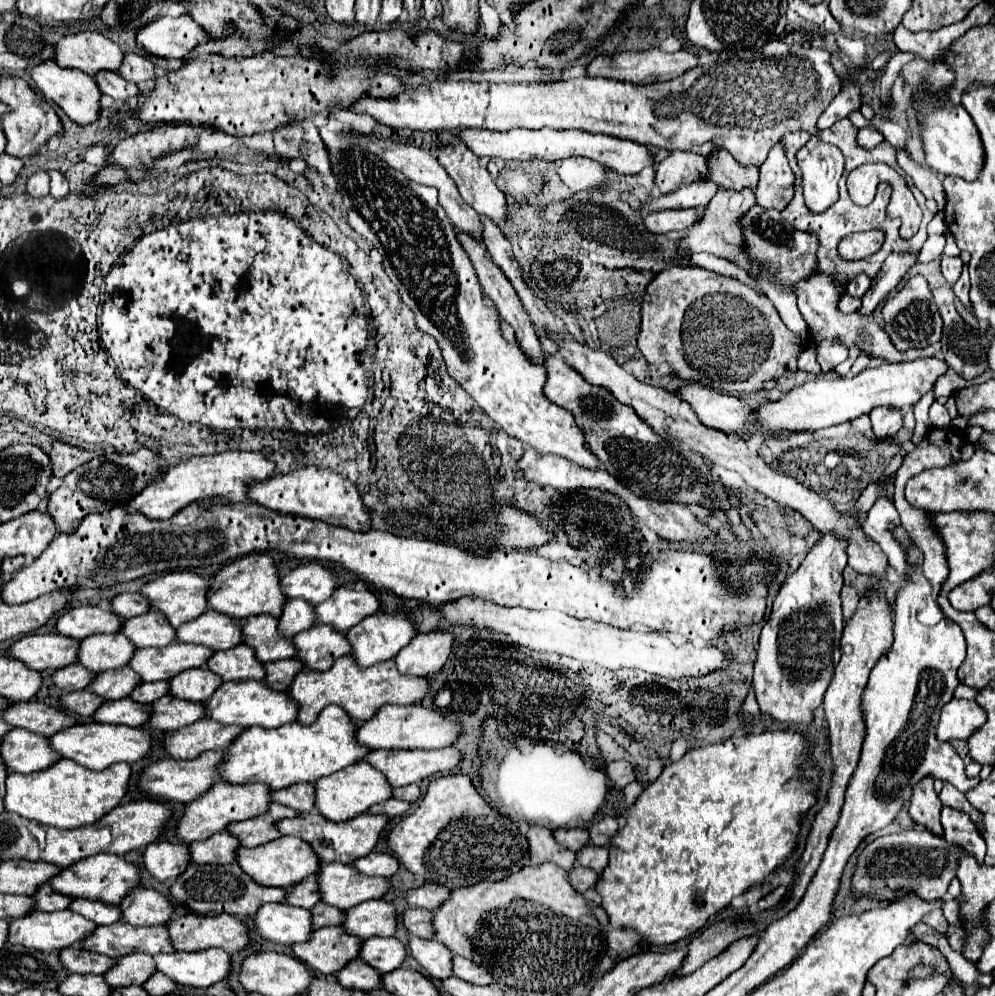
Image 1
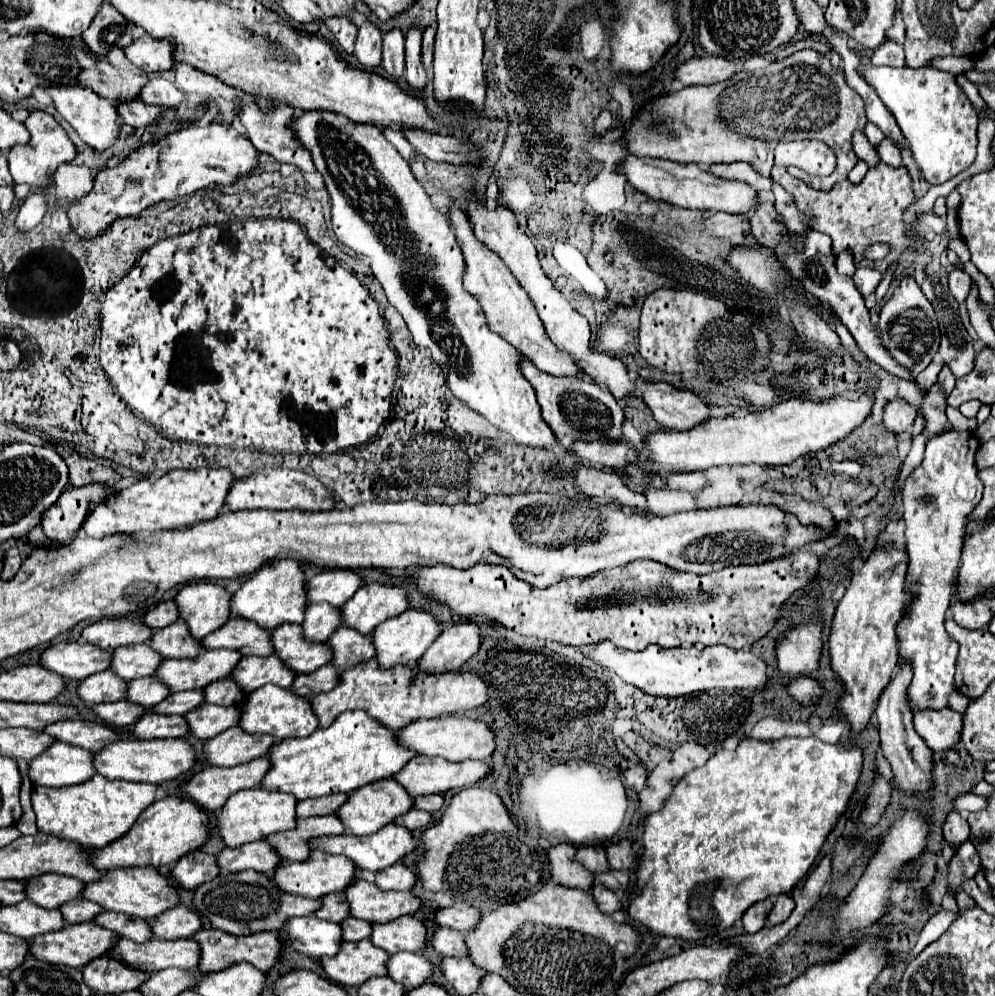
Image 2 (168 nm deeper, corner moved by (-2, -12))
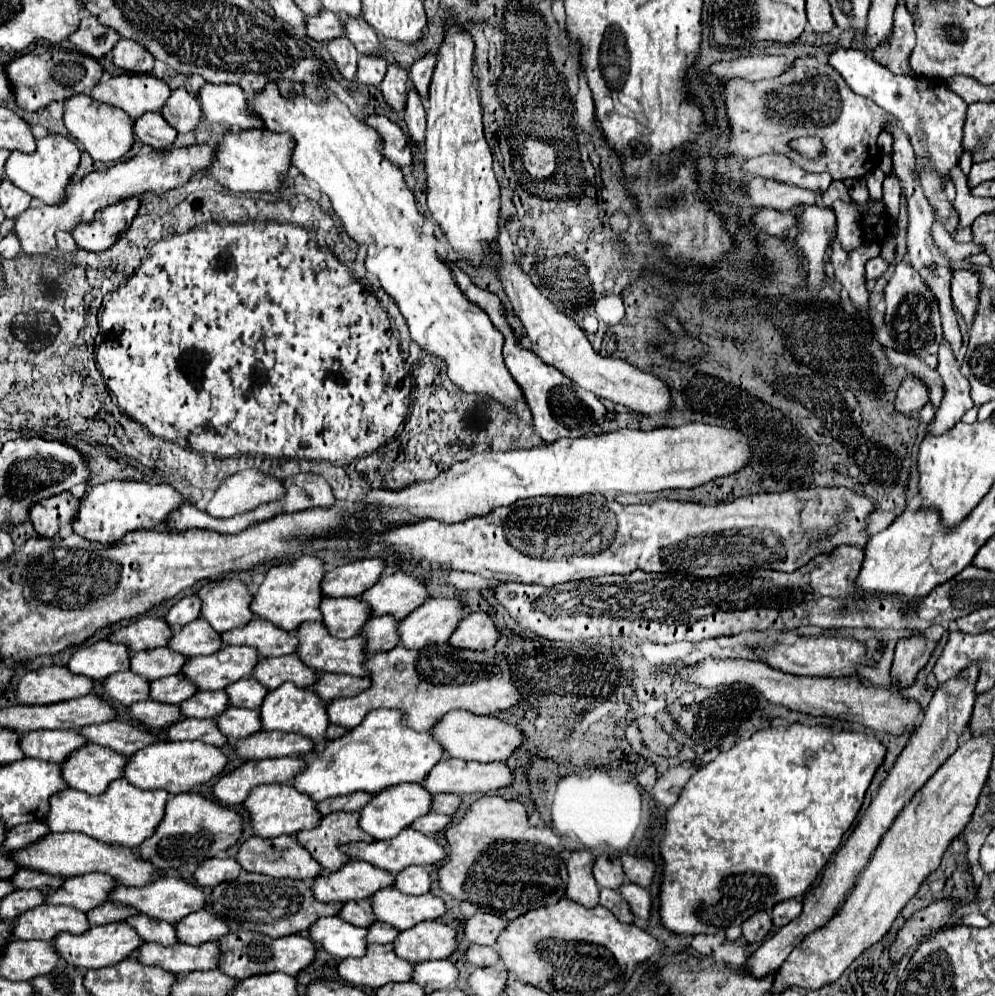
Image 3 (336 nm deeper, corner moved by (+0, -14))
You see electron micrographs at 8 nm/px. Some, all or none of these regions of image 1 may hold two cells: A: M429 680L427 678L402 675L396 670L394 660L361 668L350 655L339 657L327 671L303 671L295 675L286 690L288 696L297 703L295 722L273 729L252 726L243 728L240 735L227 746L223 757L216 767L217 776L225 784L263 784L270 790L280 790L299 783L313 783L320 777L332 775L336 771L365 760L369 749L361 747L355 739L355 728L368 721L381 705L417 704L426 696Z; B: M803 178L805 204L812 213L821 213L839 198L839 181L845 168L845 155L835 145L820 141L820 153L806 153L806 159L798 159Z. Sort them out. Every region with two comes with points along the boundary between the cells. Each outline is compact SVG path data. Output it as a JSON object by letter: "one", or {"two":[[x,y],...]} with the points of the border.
{"A":{"two":[[295,722],[309,724],[328,704],[337,704],[356,726]]},"B":"one"}

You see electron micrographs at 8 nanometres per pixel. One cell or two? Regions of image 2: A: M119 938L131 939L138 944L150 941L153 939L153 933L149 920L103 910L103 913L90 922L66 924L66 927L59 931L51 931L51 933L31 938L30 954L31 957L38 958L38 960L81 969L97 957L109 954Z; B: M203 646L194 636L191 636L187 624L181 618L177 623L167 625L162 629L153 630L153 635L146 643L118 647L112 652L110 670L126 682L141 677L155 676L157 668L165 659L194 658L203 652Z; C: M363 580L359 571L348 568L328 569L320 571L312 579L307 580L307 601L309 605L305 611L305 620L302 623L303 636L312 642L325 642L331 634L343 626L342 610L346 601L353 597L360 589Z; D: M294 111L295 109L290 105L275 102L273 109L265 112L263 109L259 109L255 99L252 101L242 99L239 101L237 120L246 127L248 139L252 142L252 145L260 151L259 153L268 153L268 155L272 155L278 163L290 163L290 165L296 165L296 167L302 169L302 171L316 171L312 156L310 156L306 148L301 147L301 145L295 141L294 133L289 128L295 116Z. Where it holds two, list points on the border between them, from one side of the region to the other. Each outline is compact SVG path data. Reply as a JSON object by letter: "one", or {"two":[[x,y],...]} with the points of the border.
{"A":{"two":[[94,920],[96,923],[113,930],[119,937]]},"B":{"two":[[146,642],[159,652],[164,659]]},"C":{"two":[[309,603],[324,601],[340,608]]},"D":"one"}

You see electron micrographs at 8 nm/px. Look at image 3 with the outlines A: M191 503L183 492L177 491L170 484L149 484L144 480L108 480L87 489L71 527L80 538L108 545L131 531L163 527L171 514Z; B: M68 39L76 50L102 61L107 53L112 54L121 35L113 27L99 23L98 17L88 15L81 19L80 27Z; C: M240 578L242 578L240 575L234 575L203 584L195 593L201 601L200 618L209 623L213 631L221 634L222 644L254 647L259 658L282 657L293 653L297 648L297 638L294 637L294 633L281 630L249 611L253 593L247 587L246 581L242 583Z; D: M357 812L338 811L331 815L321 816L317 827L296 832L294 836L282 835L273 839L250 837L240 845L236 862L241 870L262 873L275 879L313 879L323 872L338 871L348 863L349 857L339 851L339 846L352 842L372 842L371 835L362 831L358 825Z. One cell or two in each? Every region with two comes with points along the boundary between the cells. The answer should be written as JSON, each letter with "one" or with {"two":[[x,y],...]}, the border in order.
{"A":"one","B":"one","C":{"two":[[254,617],[241,626],[228,629],[221,634]]},"D":{"two":[[294,836],[295,840],[320,865],[323,871]]}}

